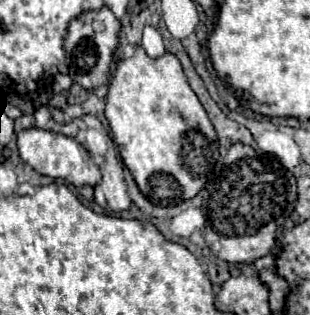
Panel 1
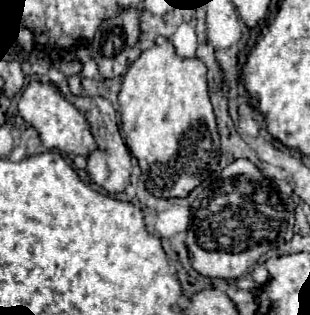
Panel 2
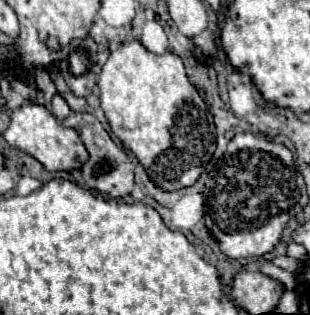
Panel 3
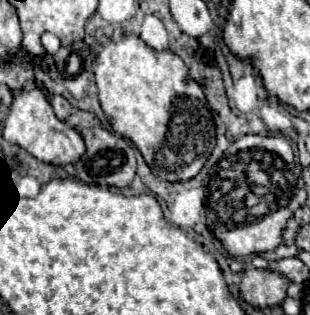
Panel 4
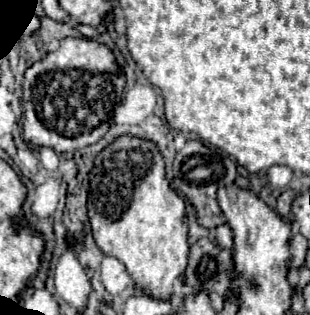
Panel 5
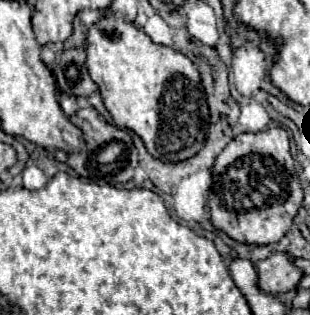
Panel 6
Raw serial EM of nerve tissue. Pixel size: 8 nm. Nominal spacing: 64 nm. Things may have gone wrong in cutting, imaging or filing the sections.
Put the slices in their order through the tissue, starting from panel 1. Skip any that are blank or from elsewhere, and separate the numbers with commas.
1, 2, 3, 4, 5, 6

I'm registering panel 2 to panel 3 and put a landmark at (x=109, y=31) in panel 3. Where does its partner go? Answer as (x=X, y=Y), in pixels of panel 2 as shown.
(x=146, y=21)

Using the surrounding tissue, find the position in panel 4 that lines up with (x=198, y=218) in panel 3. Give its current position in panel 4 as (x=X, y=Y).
(x=197, y=219)

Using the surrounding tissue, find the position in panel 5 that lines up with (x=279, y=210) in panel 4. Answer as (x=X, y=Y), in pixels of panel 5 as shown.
(x=53, y=66)

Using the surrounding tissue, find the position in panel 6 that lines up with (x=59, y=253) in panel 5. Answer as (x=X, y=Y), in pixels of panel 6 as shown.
(x=215, y=36)

